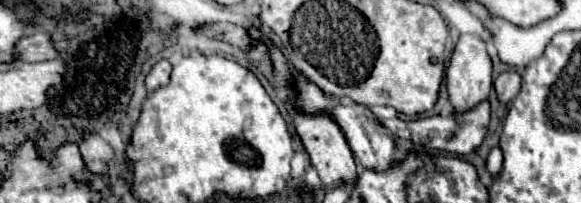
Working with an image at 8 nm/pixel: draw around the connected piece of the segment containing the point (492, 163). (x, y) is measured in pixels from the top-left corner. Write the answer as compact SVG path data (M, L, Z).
M493 148L493 150L489 152L489 158L487 158L487 170L491 172L491 176L497 176L497 174L499 174L501 164L503 164L501 148Z

